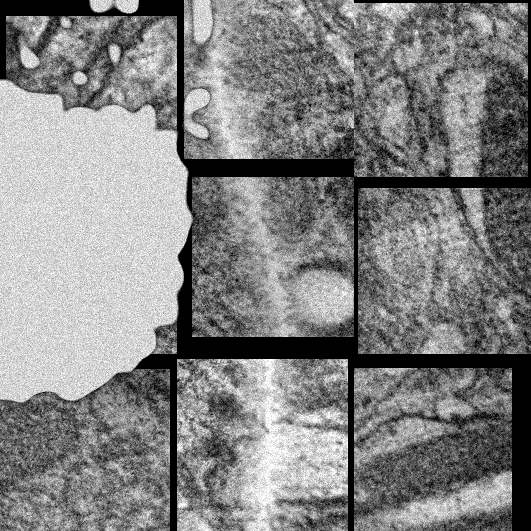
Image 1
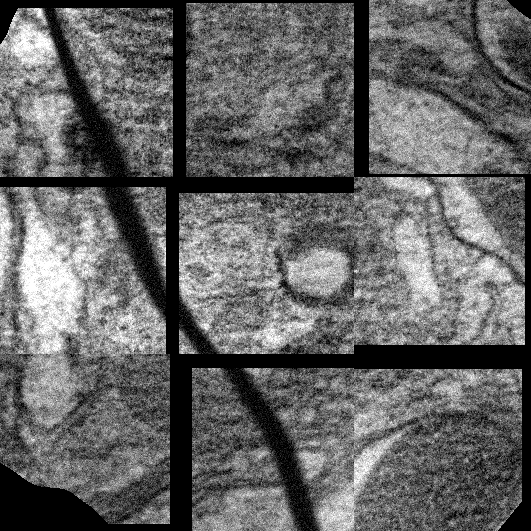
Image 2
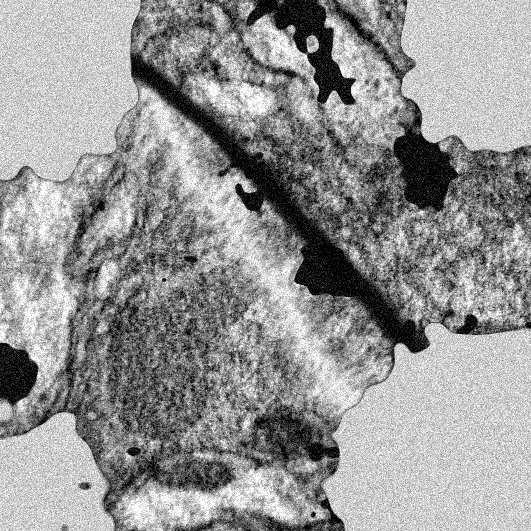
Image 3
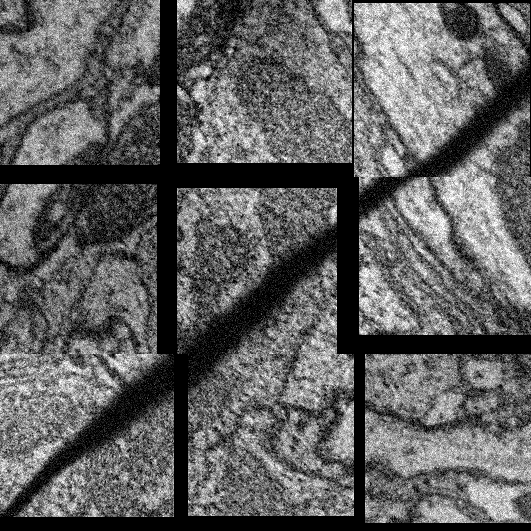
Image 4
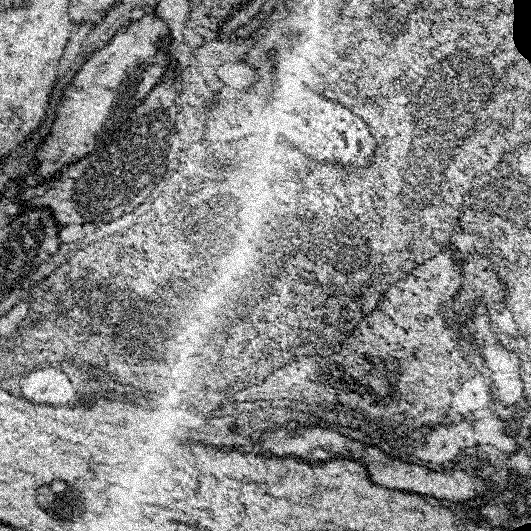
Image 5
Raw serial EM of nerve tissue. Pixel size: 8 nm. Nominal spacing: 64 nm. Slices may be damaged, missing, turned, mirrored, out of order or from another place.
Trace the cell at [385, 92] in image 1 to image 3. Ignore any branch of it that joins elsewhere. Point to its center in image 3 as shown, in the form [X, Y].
[114, 220]

